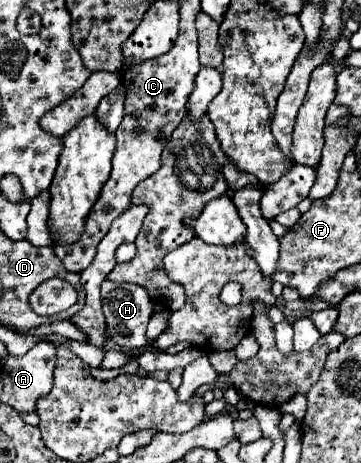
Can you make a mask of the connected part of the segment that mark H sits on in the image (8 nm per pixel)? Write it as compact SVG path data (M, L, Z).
M103 281L101 283L101 299L103 299L103 311L107 319L107 333L109 337L119 345L119 347L145 347L147 345L147 323L153 313L153 303L143 291L143 287L133 285L133 283L115 283L115 281Z

